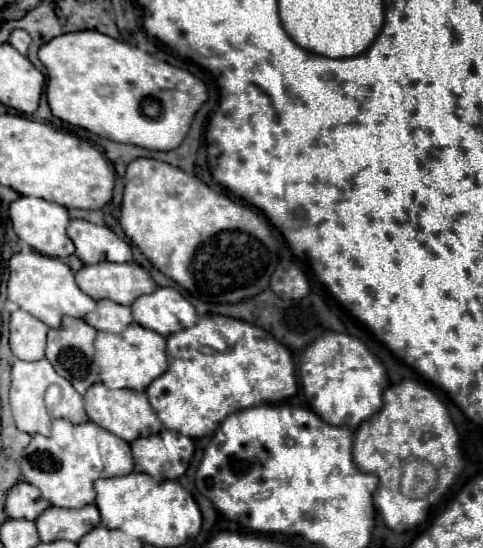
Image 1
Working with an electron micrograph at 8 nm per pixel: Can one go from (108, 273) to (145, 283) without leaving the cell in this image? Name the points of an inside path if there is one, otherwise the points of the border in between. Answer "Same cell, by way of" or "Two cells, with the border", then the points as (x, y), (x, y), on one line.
Same cell, by way of (128, 270)

